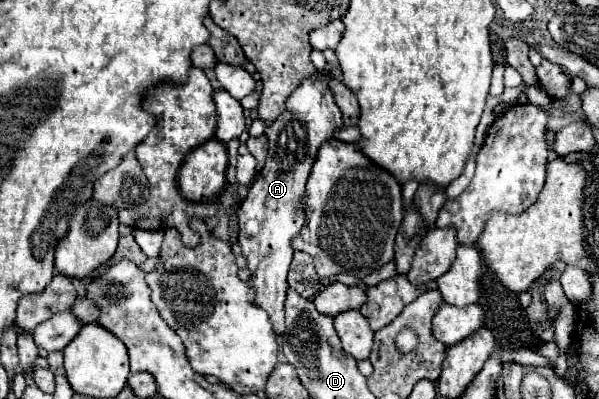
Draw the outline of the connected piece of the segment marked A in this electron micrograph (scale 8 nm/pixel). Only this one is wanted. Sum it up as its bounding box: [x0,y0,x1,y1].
[238,79,342,335]

